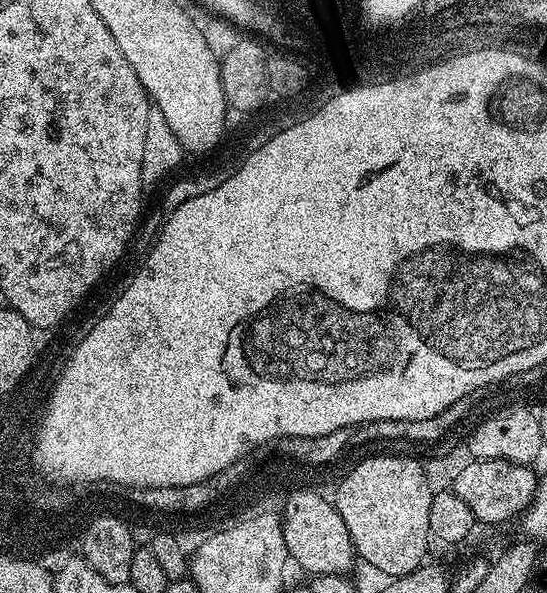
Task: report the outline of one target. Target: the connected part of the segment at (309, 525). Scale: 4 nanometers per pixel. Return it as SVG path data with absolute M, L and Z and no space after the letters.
M311 487L296 488L286 498L287 506L281 509L281 524L285 535L285 547L287 556L292 562L295 561L307 572L307 575L316 573L346 573L350 574L351 564L356 564L355 548L349 539L349 531L345 523L341 523L341 515L335 510L334 504L327 502Z

